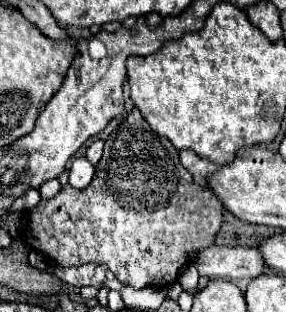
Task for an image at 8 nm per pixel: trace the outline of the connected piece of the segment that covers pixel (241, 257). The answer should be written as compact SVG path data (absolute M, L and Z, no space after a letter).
M219 247L203 249L195 263L201 277L223 279L253 279L263 273L265 261L255 247Z

